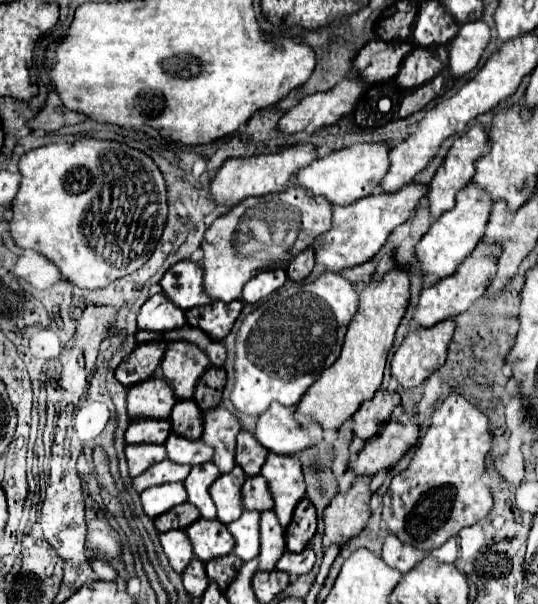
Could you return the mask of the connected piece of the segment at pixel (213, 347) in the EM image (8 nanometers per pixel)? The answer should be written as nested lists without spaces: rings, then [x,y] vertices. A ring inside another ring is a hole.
[[[209,340],[207,348],[203,348],[203,352],[209,356],[211,364],[213,366],[223,366],[225,364],[225,358],[227,358],[227,350],[225,350],[225,344],[223,342],[215,342],[215,340]]]

